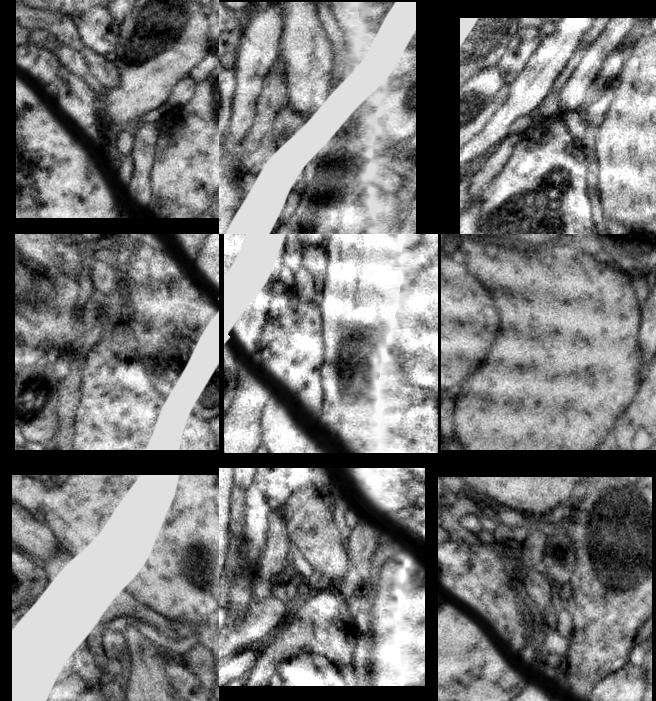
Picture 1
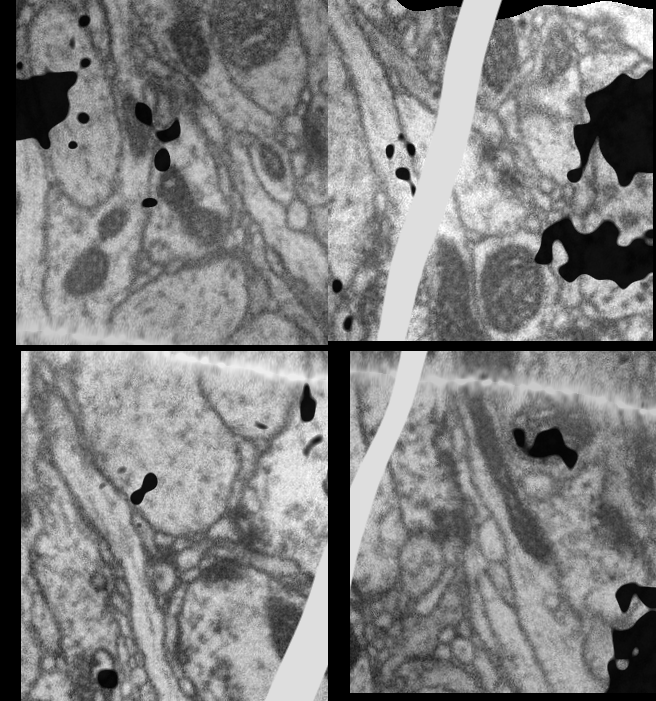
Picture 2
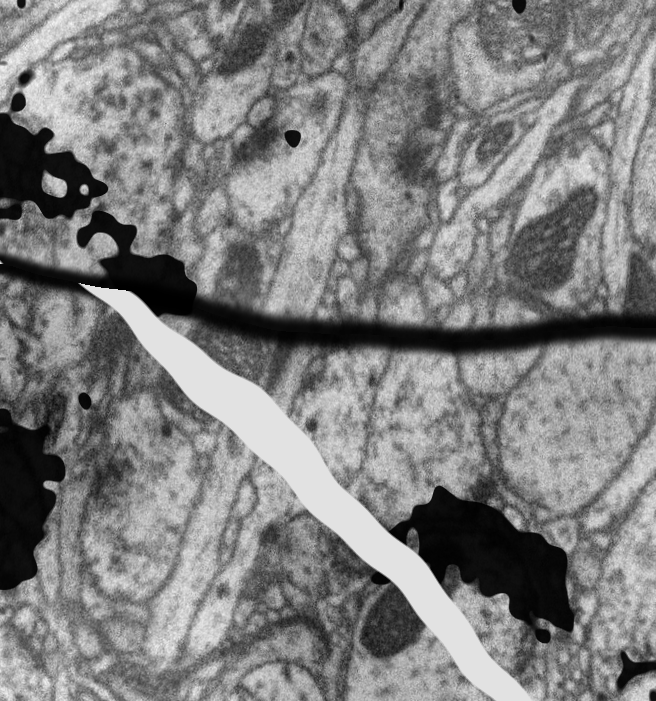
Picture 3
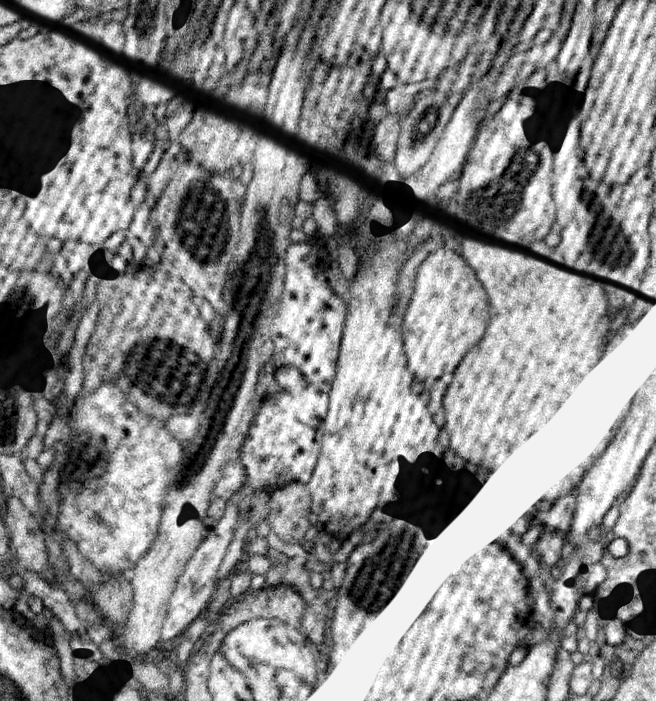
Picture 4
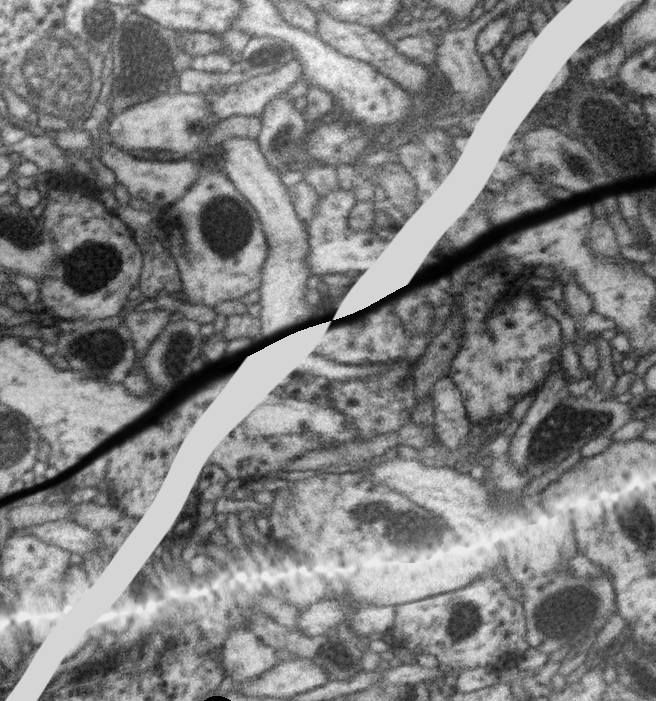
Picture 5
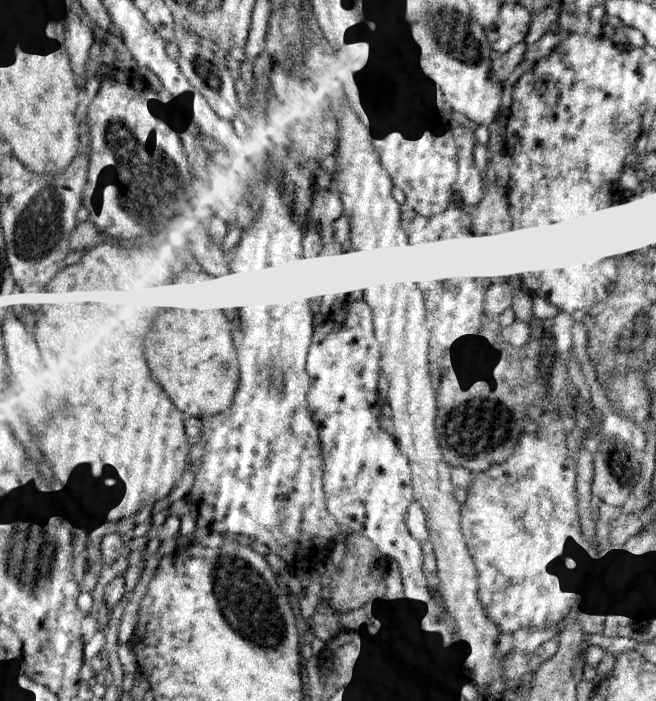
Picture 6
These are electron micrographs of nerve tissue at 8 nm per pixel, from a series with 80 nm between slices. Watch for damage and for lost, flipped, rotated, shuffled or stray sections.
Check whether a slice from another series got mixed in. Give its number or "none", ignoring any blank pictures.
5

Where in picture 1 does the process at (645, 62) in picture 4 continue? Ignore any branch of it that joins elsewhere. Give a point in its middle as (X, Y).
(641, 155)

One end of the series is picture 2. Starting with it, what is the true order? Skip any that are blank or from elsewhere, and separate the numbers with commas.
2, 4, 3, 6, 1

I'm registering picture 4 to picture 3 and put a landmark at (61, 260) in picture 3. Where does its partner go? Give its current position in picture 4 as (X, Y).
(32, 208)

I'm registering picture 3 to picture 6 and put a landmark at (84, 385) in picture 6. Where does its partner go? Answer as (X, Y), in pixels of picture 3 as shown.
(606, 383)

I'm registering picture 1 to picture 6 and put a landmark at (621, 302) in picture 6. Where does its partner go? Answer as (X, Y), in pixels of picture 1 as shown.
(31, 239)

